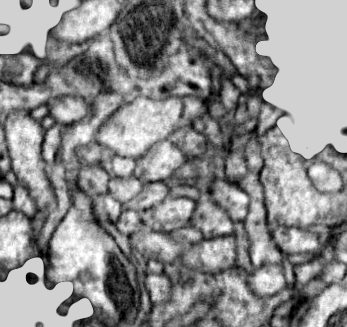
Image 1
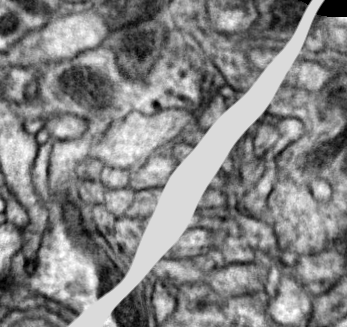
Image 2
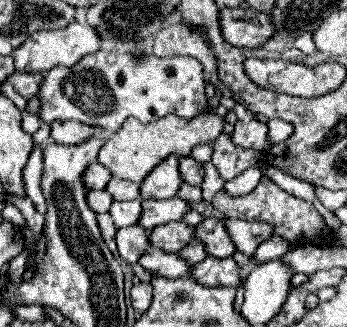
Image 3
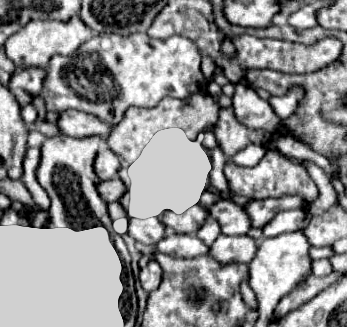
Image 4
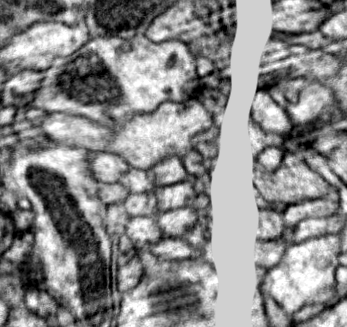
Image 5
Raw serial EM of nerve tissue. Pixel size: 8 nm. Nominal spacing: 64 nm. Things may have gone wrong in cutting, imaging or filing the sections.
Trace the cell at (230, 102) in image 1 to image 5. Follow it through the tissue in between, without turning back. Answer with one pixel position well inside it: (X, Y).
(175, 130)

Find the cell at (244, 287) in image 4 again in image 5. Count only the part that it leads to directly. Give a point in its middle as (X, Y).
(279, 323)

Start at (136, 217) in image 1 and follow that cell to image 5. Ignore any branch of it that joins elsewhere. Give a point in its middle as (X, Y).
(144, 231)

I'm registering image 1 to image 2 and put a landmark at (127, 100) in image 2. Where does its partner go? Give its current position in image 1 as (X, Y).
(134, 85)

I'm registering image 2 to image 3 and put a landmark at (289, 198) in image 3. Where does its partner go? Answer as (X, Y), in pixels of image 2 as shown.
(307, 194)

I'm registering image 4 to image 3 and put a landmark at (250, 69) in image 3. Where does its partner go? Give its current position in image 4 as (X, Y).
(246, 48)

